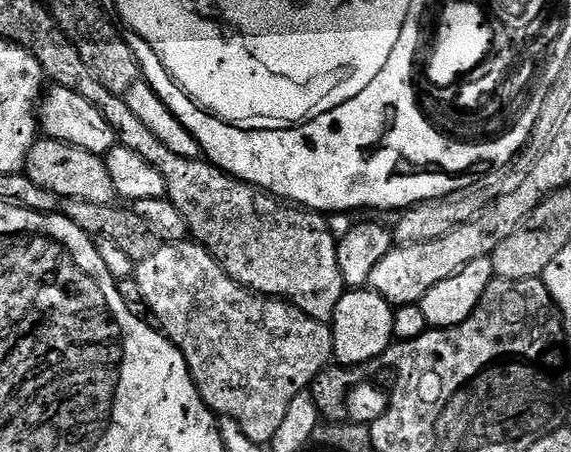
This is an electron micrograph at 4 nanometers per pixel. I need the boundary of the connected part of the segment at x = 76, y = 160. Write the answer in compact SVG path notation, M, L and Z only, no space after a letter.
M40 137L31 145L31 151L27 153L25 173L29 180L33 180L33 184L53 192L60 199L76 198L109 206L117 198L106 161L100 155L85 152L85 148L77 148L73 144L65 144L52 138Z

